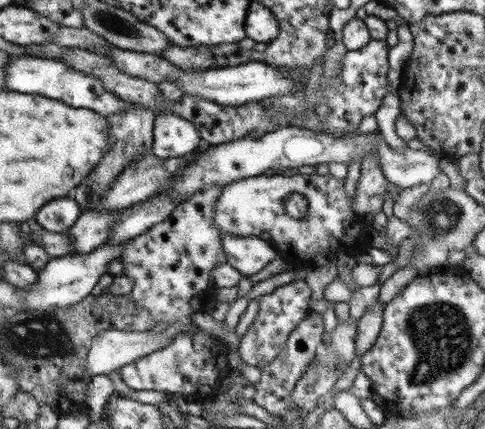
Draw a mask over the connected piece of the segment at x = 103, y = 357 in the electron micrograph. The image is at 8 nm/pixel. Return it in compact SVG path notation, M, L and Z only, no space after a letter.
M103 330L92 338L83 359L91 376L108 375L116 368L121 369L167 346L171 340L171 336L165 336L163 331Z

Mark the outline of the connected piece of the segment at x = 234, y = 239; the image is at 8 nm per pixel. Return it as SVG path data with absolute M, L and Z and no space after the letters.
M220 235L220 245L225 263L249 277L259 272L263 266L278 254L276 247L260 237Z

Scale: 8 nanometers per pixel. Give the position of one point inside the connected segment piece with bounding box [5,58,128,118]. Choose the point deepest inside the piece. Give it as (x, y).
(51, 78)

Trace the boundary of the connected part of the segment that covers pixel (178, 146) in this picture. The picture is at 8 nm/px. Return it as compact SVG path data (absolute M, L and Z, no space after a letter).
M155 112L151 154L161 159L189 155L202 144L203 141L191 122L169 112Z

